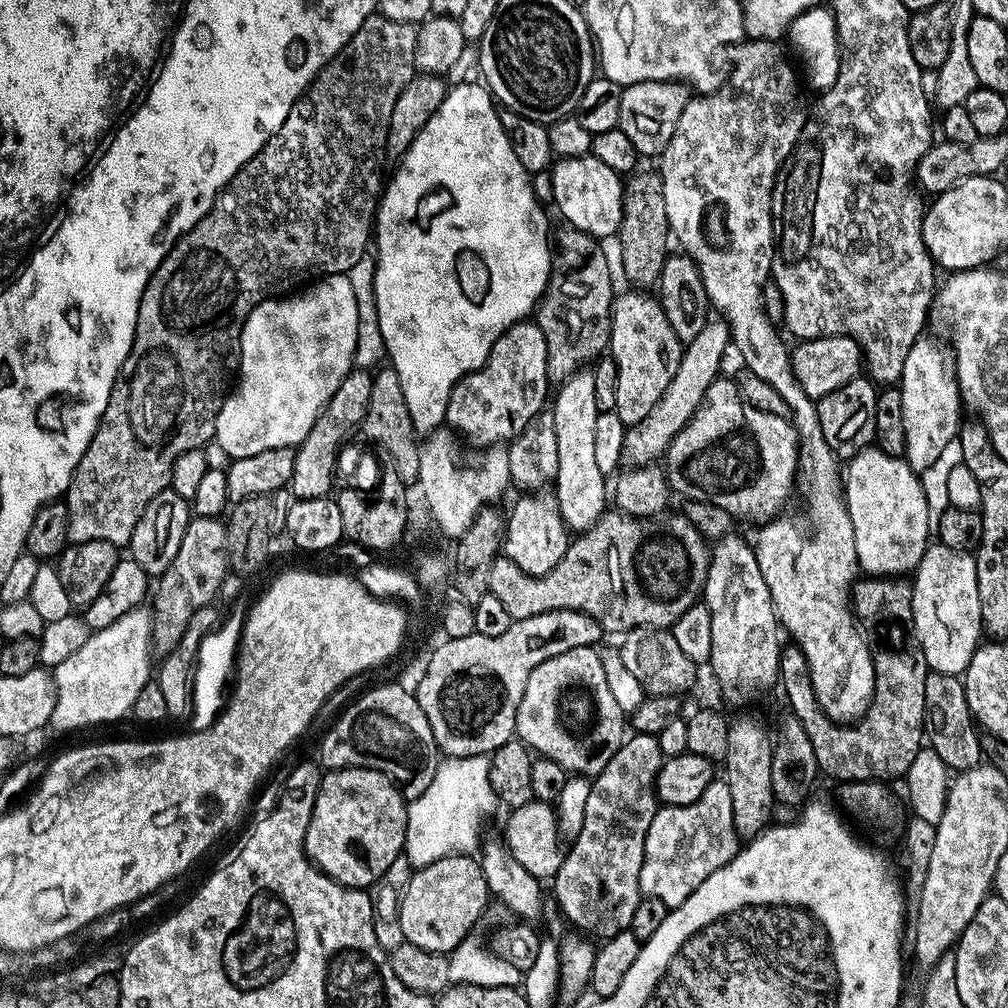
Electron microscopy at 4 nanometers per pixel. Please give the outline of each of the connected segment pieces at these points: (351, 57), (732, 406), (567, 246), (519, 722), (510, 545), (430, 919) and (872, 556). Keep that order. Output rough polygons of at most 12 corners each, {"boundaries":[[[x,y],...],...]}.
{"boundaries":[[[365,18],[176,241],[66,493],[131,545],[263,300],[369,251],[415,23]],[[717,378],[662,460],[684,500],[767,522],[796,482],[788,420]],[[554,236],[534,313],[559,386],[605,355],[612,268],[597,237]],[[595,647],[530,674],[516,736],[594,778],[626,739]],[[551,491],[524,494],[507,513],[503,555],[550,574],[570,529]],[[475,855],[415,869],[405,941],[450,954],[490,901]],[[869,446],[844,481],[859,569],[913,573],[932,534],[919,473]]]}

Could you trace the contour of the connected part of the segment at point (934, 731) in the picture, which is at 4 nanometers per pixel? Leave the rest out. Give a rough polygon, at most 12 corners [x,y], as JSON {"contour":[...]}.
{"contour":[[929,671],[926,744],[959,774],[982,763],[960,676]]}

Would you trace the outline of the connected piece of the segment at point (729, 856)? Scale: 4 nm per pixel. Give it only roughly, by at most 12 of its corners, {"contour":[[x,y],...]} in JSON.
{"contour":[[730,787],[660,806],[640,891],[677,908],[738,851]]}

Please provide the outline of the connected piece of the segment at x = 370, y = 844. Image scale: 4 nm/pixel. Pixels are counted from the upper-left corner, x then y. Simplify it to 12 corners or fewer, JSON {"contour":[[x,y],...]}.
{"contour":[[373,768],[320,777],[304,853],[368,890],[408,804]]}

